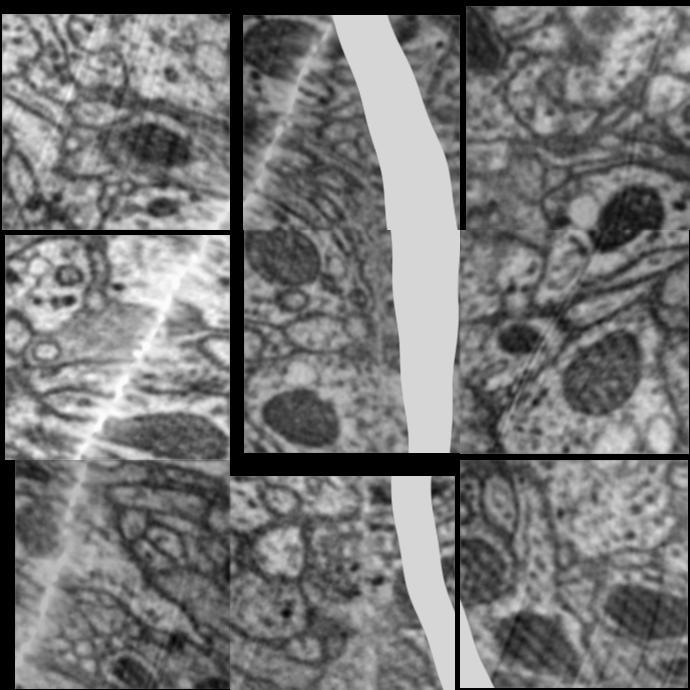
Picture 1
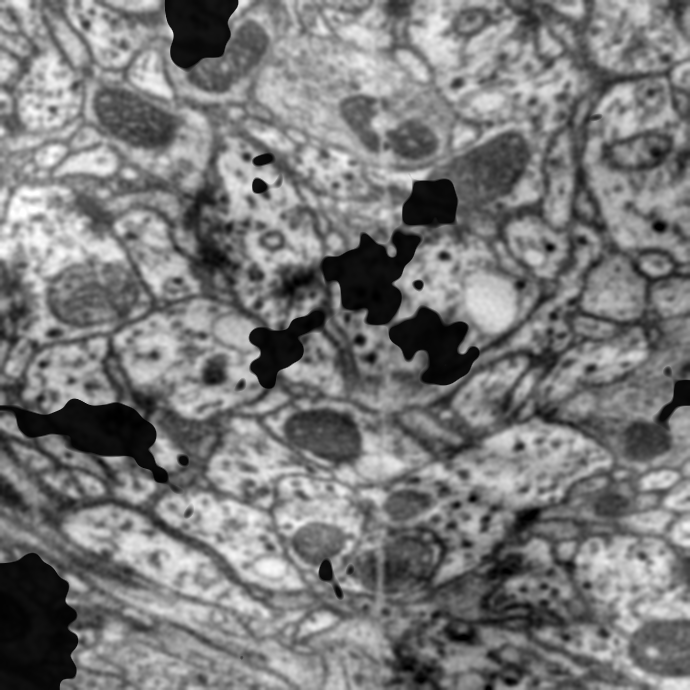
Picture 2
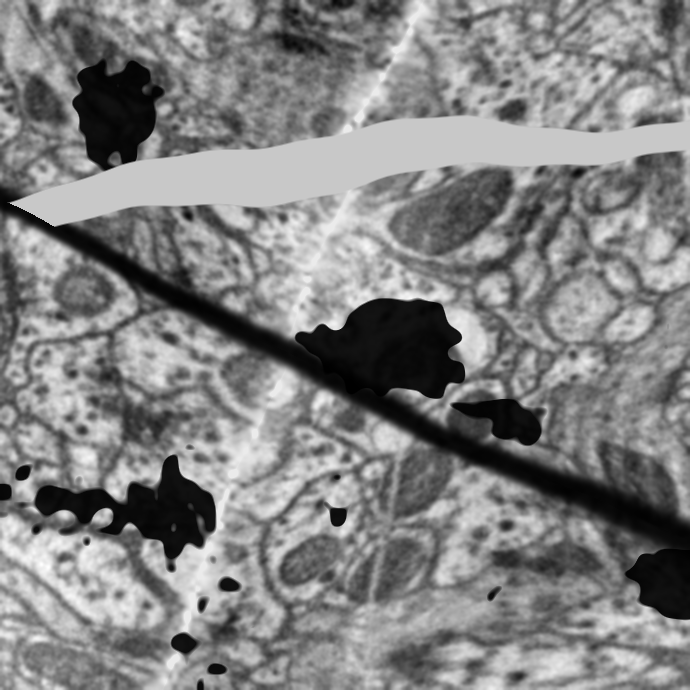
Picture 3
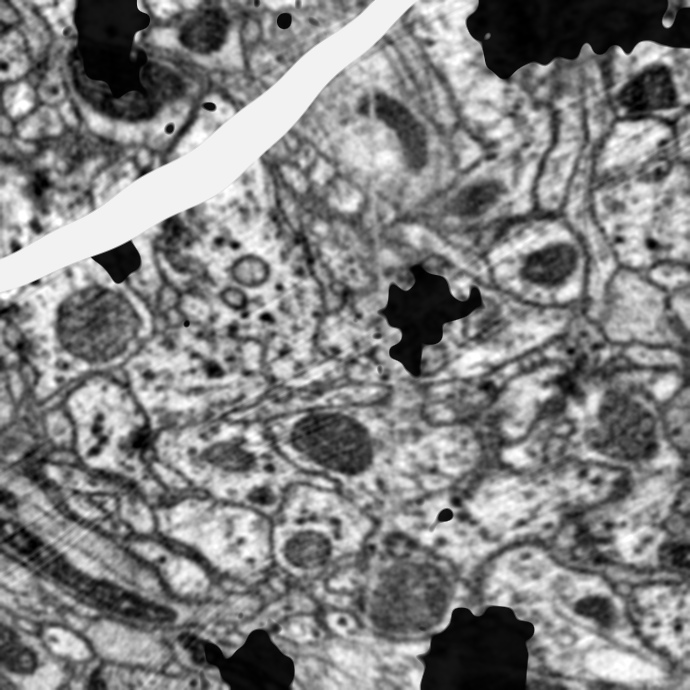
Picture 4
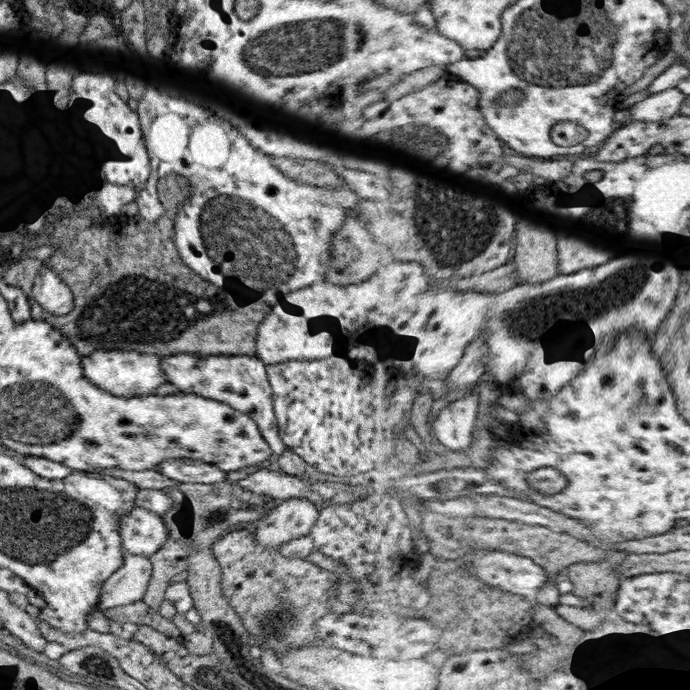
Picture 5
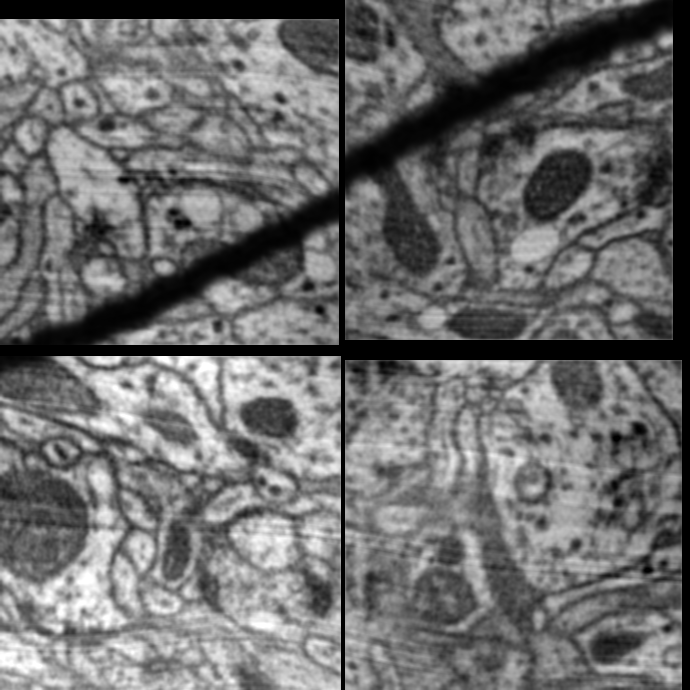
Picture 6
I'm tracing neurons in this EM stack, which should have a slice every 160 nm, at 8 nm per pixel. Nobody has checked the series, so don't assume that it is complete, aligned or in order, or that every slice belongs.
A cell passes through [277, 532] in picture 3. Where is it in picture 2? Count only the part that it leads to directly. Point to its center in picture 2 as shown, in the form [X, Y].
[320, 519]

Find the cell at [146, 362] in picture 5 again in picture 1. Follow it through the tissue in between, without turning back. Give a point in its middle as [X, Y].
[74, 404]

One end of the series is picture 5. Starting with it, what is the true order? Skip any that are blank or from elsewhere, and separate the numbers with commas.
5, 6, 1, 4, 2, 3

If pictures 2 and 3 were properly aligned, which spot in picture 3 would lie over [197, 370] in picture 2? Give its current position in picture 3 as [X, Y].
[213, 384]

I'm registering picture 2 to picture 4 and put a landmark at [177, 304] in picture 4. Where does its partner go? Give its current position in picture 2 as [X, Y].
[184, 278]

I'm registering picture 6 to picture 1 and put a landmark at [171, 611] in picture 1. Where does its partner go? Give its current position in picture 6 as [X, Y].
[154, 638]

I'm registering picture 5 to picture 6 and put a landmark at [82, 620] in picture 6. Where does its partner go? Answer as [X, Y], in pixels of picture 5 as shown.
[88, 589]

